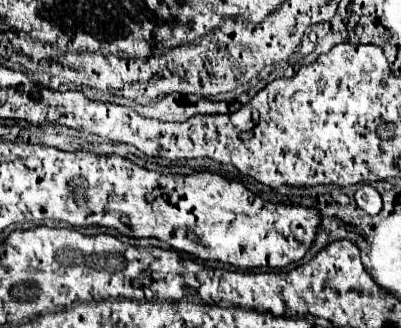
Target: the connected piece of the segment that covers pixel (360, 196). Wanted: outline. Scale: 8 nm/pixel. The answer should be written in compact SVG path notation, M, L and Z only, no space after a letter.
M363 184L357 188L355 202L361 210L365 210L371 216L379 214L379 210L381 210L381 194L371 184Z

